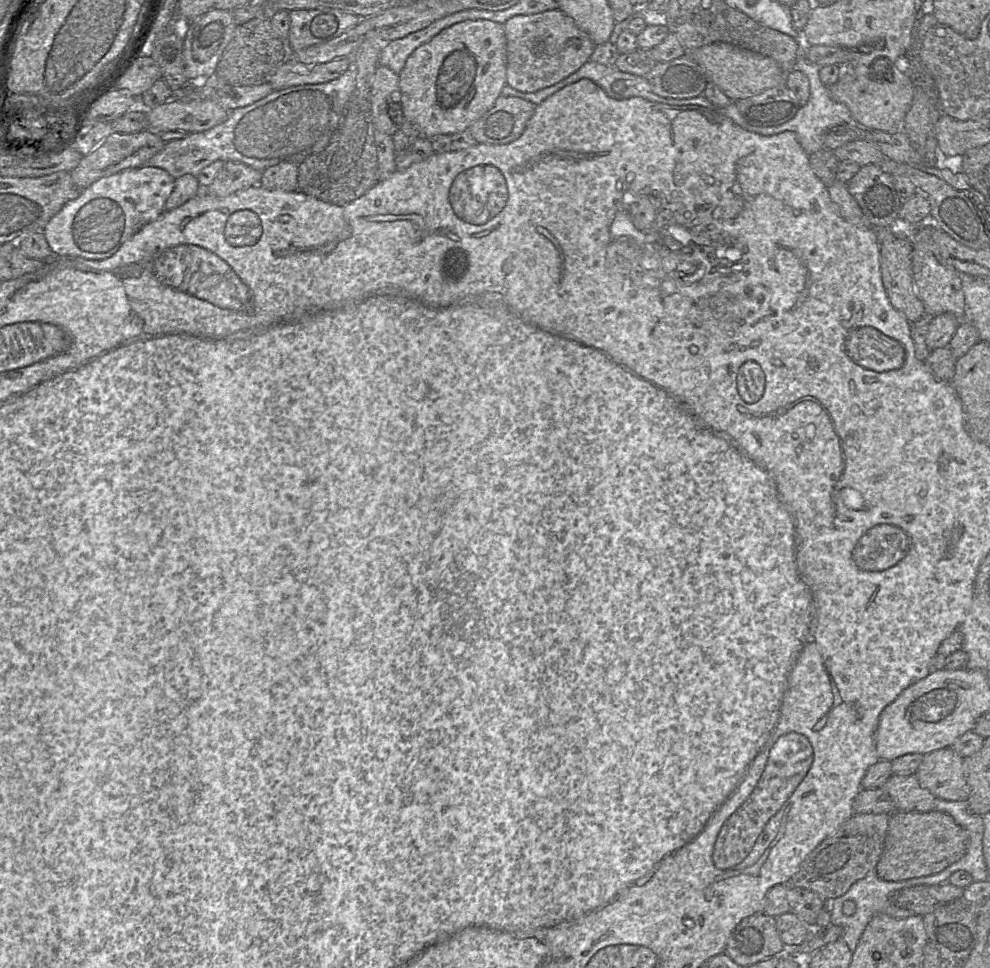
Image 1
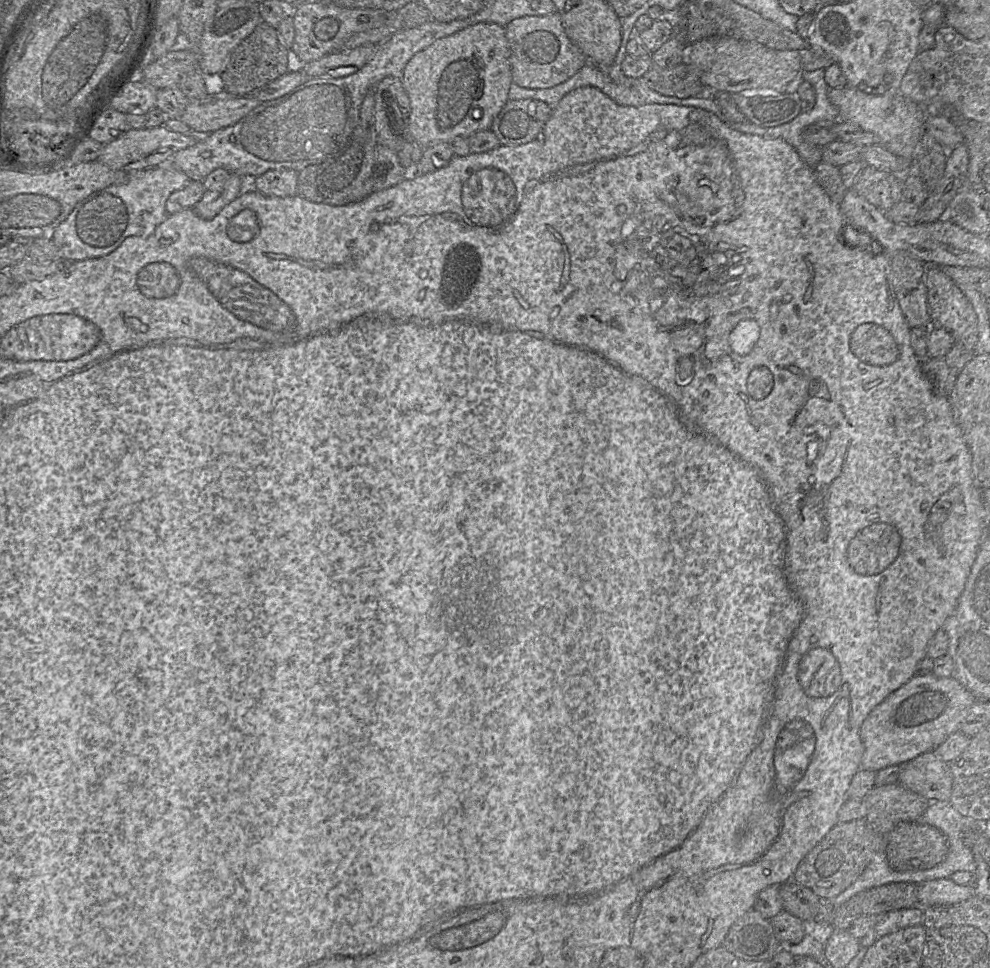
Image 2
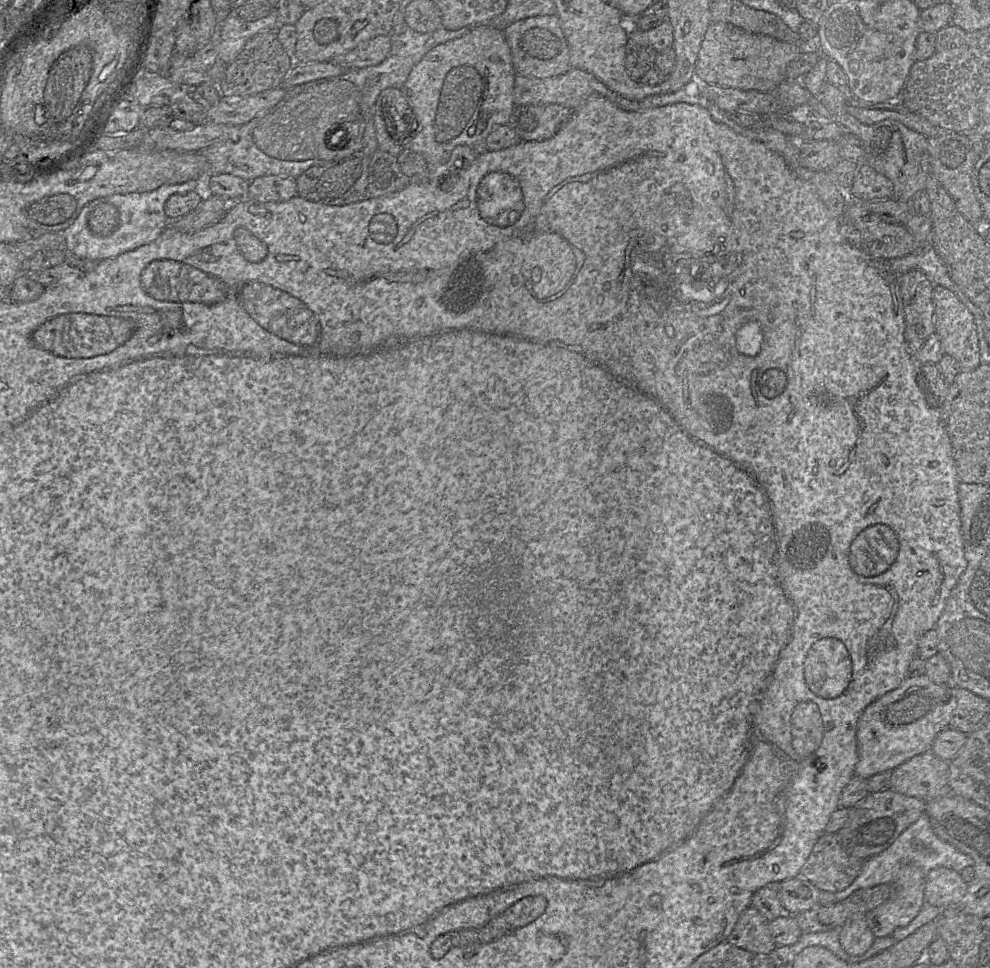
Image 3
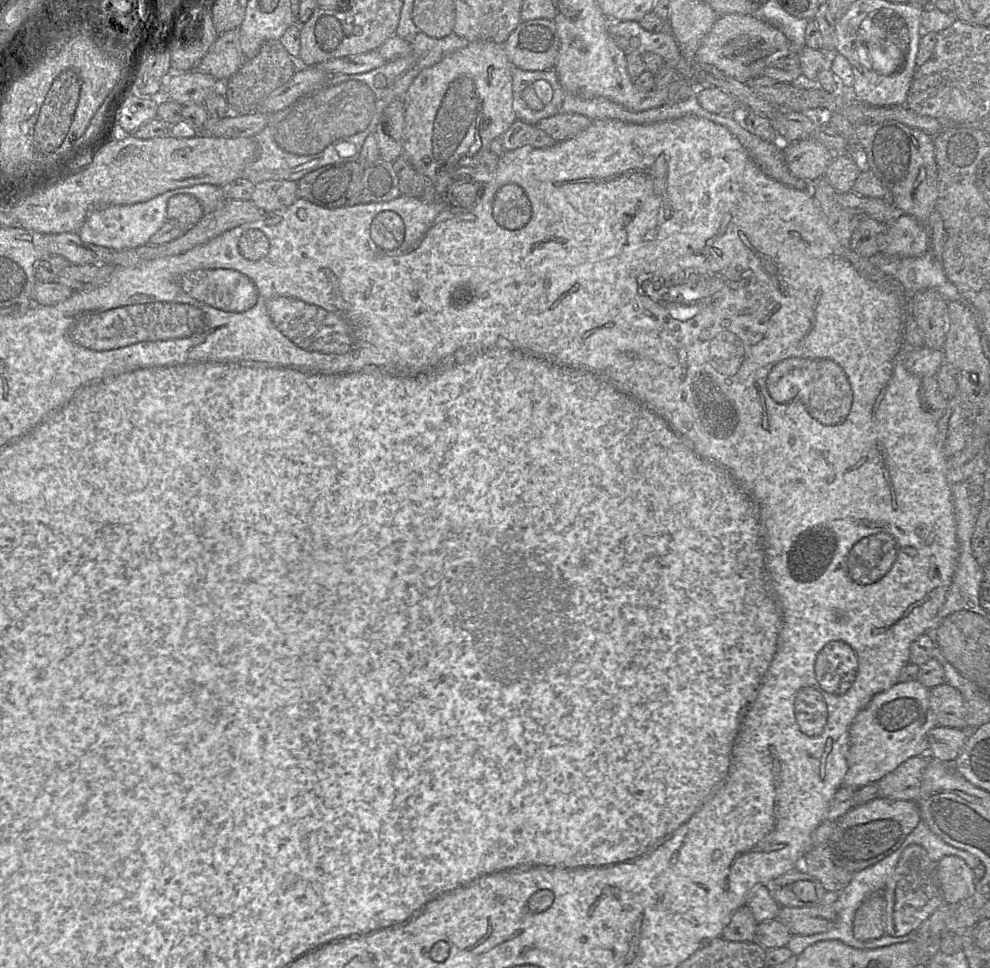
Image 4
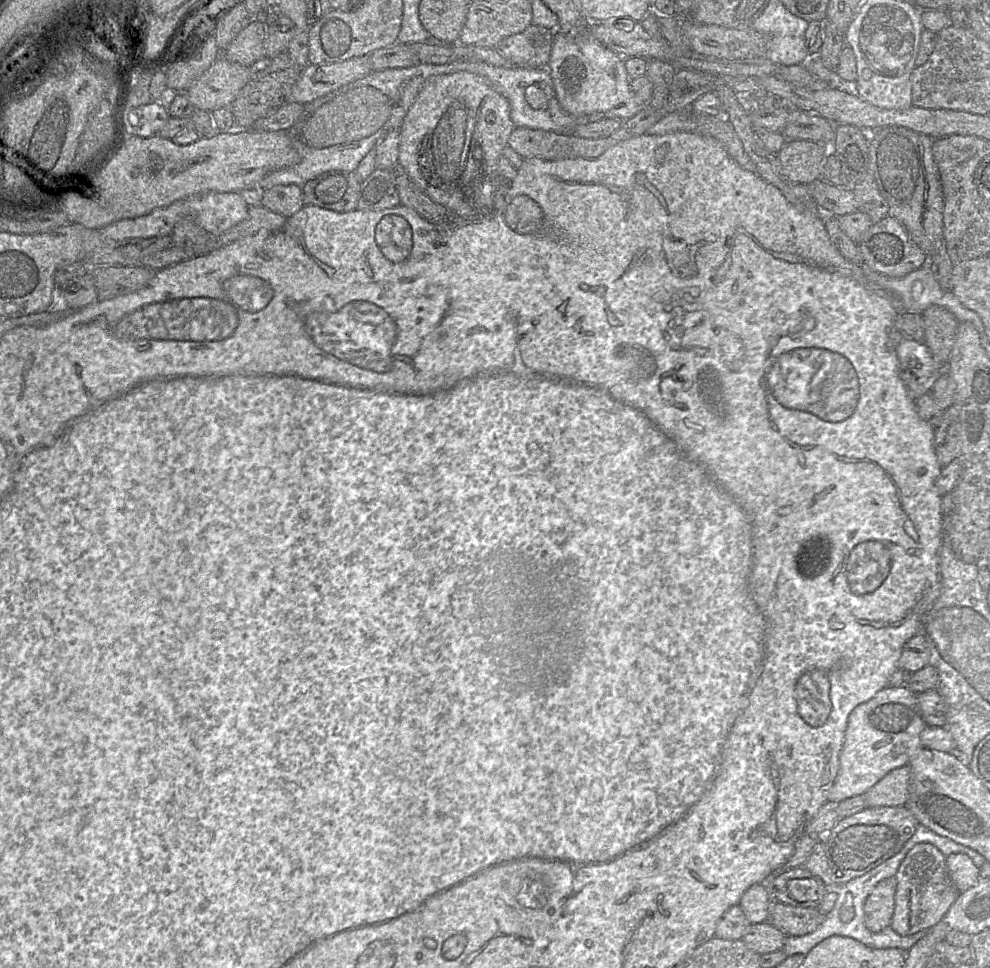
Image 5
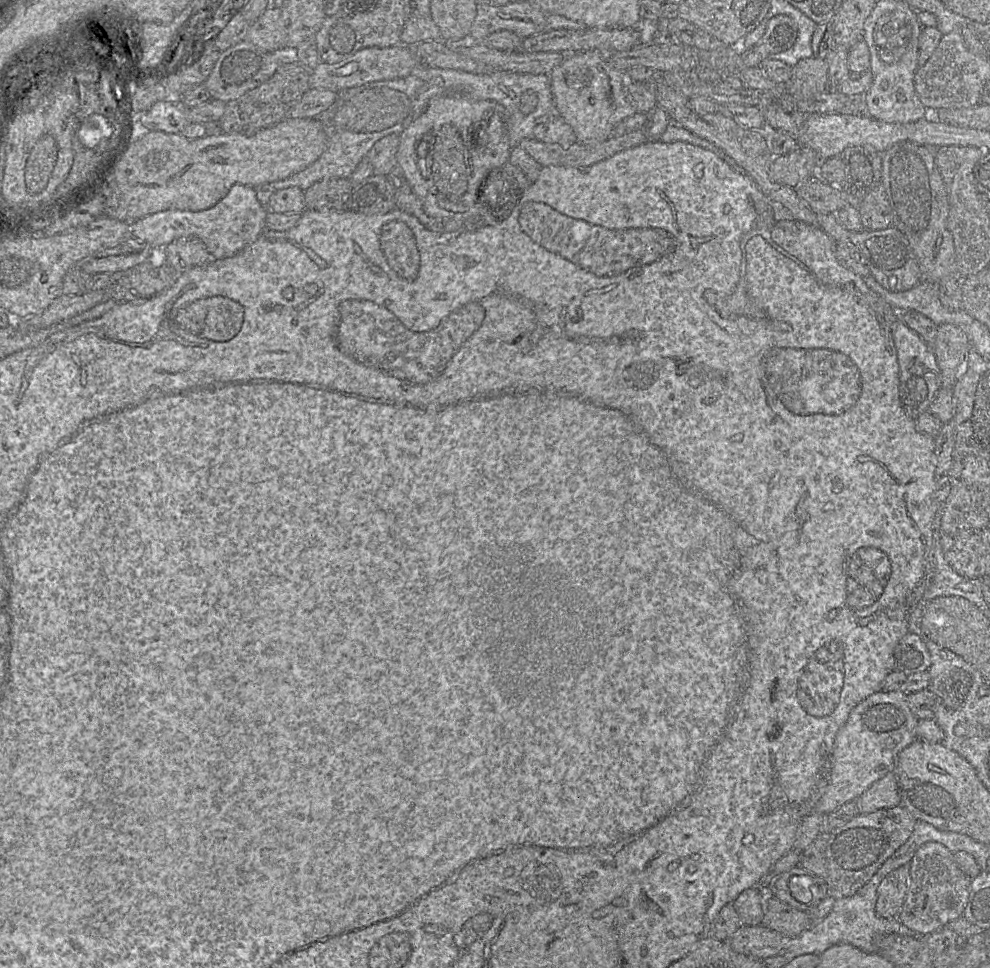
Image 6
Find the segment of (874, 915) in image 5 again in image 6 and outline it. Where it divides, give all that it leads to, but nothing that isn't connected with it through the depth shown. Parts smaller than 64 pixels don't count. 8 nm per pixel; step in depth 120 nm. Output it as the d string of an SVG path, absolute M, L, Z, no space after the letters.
M909 864L890 872L877 891L876 913L884 918L897 917L906 899L910 881Z

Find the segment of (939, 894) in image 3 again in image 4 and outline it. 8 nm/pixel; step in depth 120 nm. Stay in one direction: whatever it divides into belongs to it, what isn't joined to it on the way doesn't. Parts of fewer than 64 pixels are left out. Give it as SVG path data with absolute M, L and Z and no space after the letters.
M954 855L943 857L937 865L937 879L944 903L958 904L974 893L973 869Z

